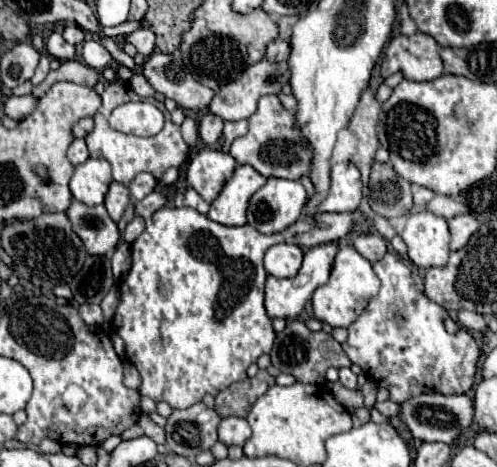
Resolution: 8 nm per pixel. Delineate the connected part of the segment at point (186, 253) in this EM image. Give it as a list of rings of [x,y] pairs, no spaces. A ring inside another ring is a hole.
[[[165,207],[147,219],[145,231],[131,245],[133,265],[121,283],[121,303],[117,307],[113,325],[125,341],[125,353],[141,375],[139,393],[153,401],[167,401],[173,409],[187,409],[203,399],[205,393],[217,395],[231,383],[247,379],[247,367],[261,355],[269,353],[275,341],[271,319],[263,307],[263,289],[267,273],[263,269],[263,255],[277,243],[293,243],[299,247],[313,247],[343,239],[355,223],[365,215],[357,209],[353,213],[321,213],[321,227],[299,219],[281,233],[263,235],[251,225],[225,227],[189,207]]]

